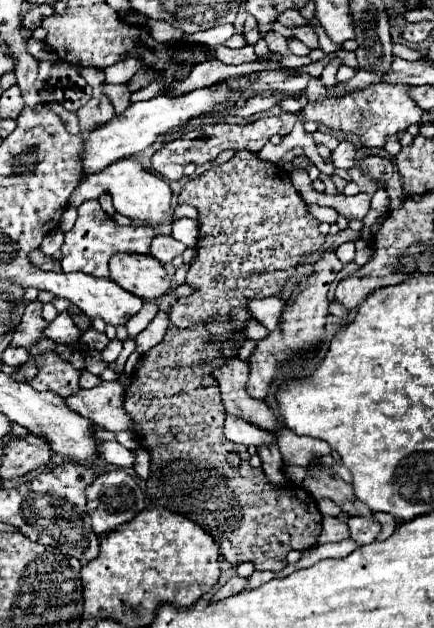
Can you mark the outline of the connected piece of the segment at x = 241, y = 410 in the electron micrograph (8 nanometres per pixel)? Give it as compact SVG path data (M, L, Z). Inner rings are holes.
M238 357L226 359L224 365L214 369L214 379L220 385L226 413L238 415L266 431L274 431L278 423L274 413L264 401L252 399L246 393L246 377L248 377L248 365L246 361L240 361Z

